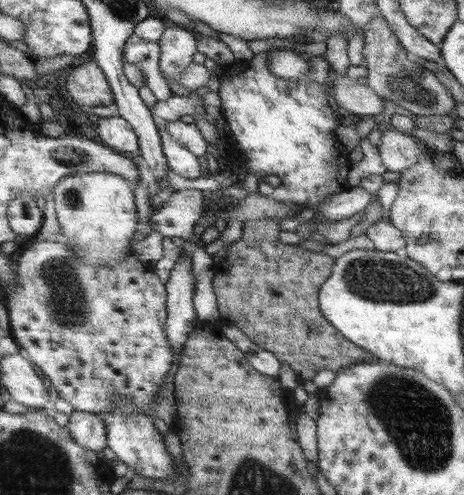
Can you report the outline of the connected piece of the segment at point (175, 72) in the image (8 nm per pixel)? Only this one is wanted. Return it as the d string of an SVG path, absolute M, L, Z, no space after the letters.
M170 24L160 37L160 73L178 82L178 75L193 63L192 58L197 50L198 35L184 27Z

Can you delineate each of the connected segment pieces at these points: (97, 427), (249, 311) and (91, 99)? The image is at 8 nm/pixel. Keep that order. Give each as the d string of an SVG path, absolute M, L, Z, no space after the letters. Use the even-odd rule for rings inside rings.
M74 411L69 414L67 429L75 441L88 450L98 452L107 447L107 428L98 415Z
M278 218L243 221L239 238L254 238L254 258L250 250L246 252L246 242L233 240L225 259L215 261L213 291L222 319L238 327L264 350L275 354L278 360L286 362L301 382L312 380L320 370L337 373L352 364L376 362L375 355L340 334L320 310L320 286L330 277L336 260L300 245L282 244L278 234Z
M86 56L66 76L64 88L74 103L83 108L110 106L115 102L114 92L106 75L92 56Z

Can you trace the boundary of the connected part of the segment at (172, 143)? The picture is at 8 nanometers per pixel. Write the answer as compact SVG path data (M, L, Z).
M160 130L163 154L169 166L170 173L179 174L182 178L197 179L202 176L200 160L184 146L175 141L165 130Z

